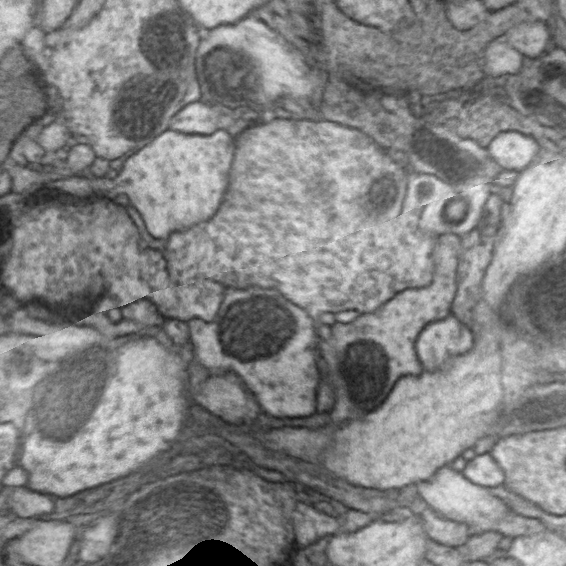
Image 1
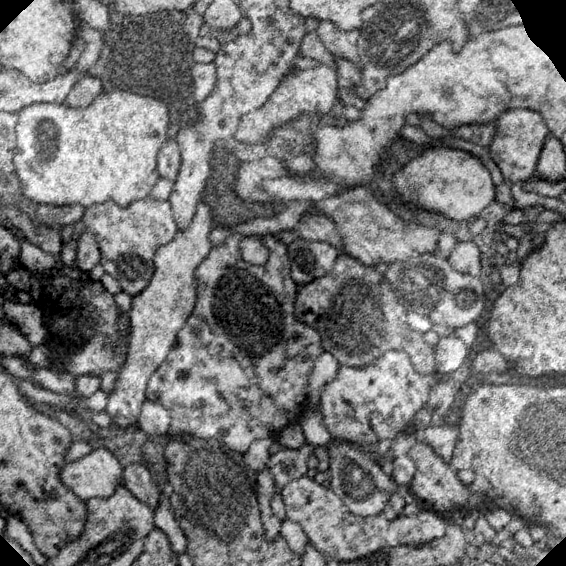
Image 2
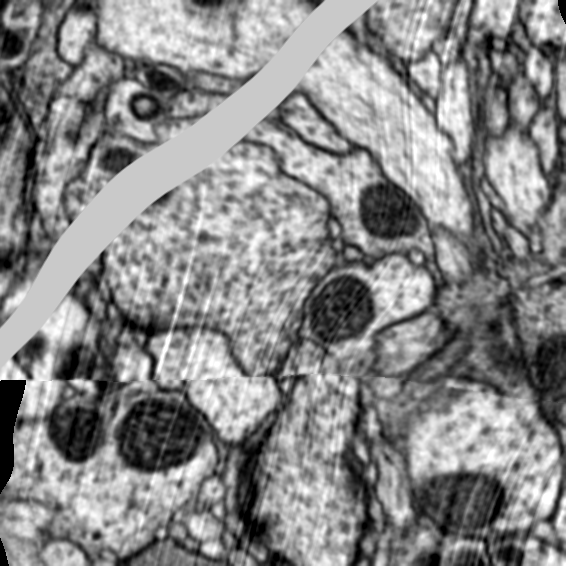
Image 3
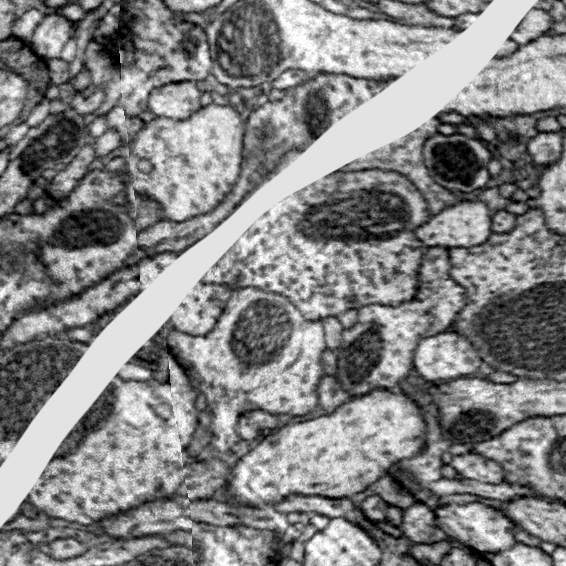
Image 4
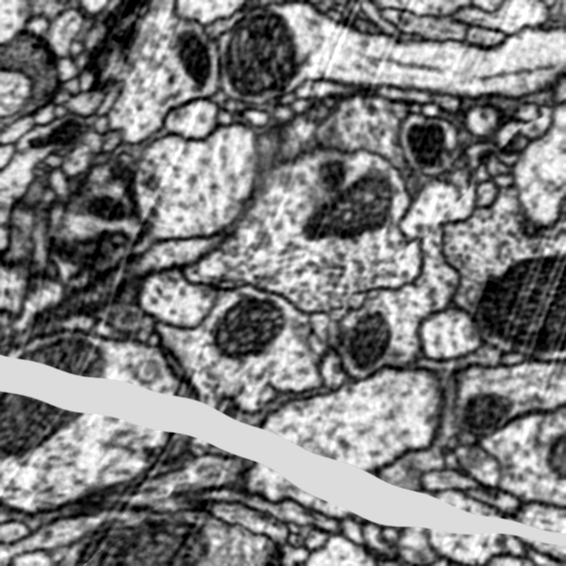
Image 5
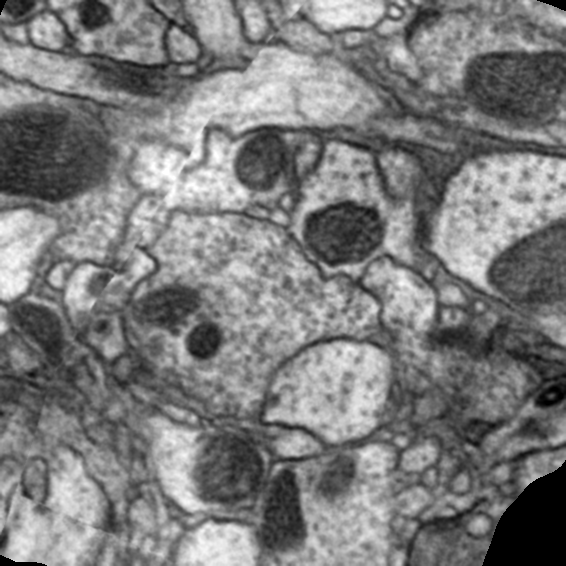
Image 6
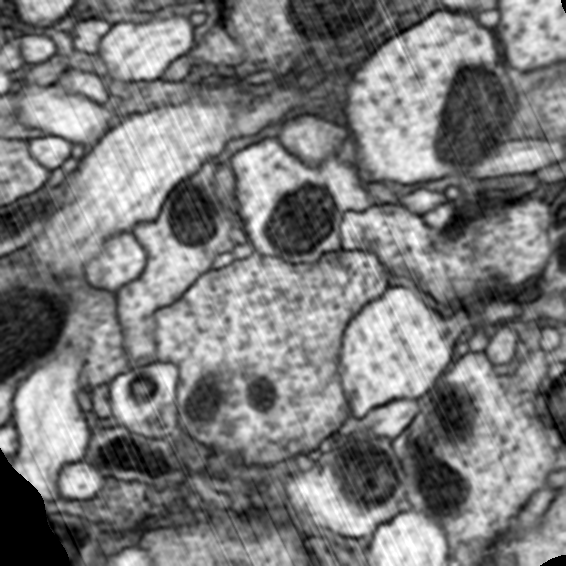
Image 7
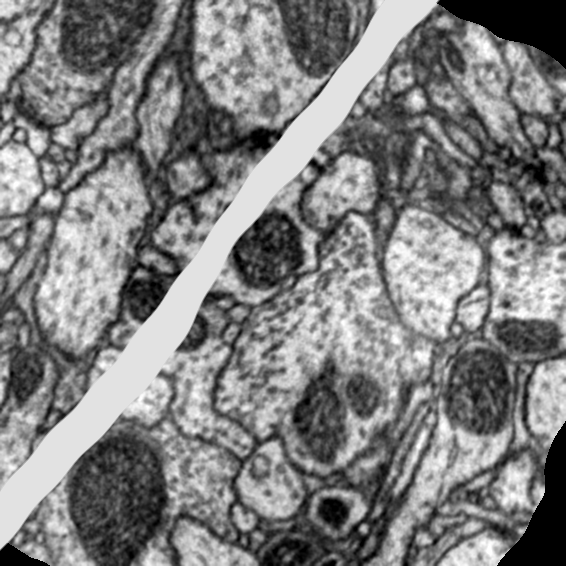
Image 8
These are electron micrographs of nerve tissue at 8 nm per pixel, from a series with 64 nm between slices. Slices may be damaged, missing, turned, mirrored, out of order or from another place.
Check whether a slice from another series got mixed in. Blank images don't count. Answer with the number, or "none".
2

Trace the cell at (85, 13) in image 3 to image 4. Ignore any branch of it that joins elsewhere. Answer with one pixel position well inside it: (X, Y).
(545, 148)

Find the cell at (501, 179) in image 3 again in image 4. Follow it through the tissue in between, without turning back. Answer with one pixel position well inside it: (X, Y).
(340, 548)

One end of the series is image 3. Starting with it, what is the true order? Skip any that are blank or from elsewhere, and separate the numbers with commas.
3, 1, 7, 6, 8, 5, 4

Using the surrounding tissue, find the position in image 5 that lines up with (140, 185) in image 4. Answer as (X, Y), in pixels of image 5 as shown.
(148, 203)

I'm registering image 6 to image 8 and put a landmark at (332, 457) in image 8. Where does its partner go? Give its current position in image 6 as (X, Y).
(149, 317)

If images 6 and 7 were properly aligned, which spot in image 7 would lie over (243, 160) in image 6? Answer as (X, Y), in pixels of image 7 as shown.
(176, 229)

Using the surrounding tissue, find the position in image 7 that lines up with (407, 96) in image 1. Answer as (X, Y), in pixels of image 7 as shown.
(207, 511)

